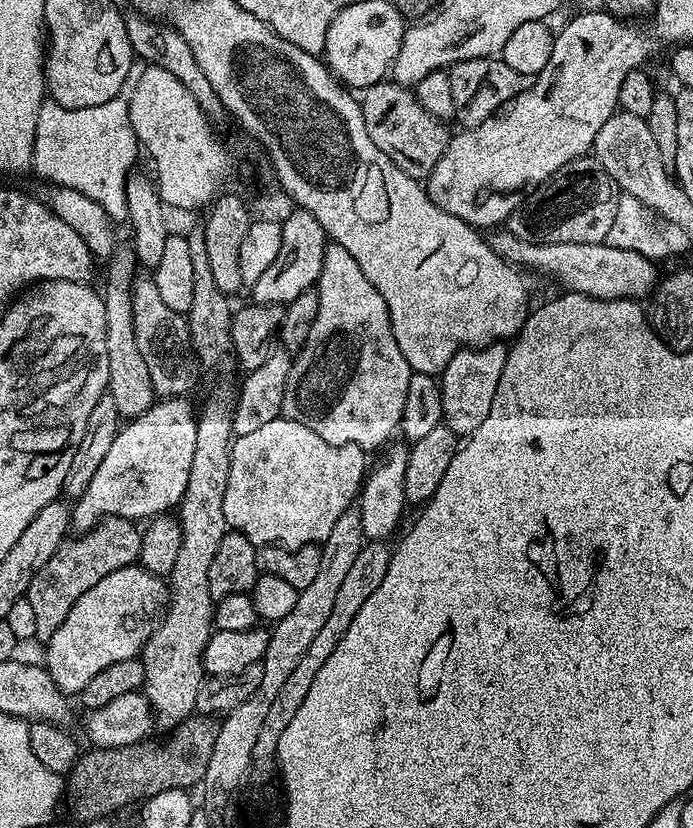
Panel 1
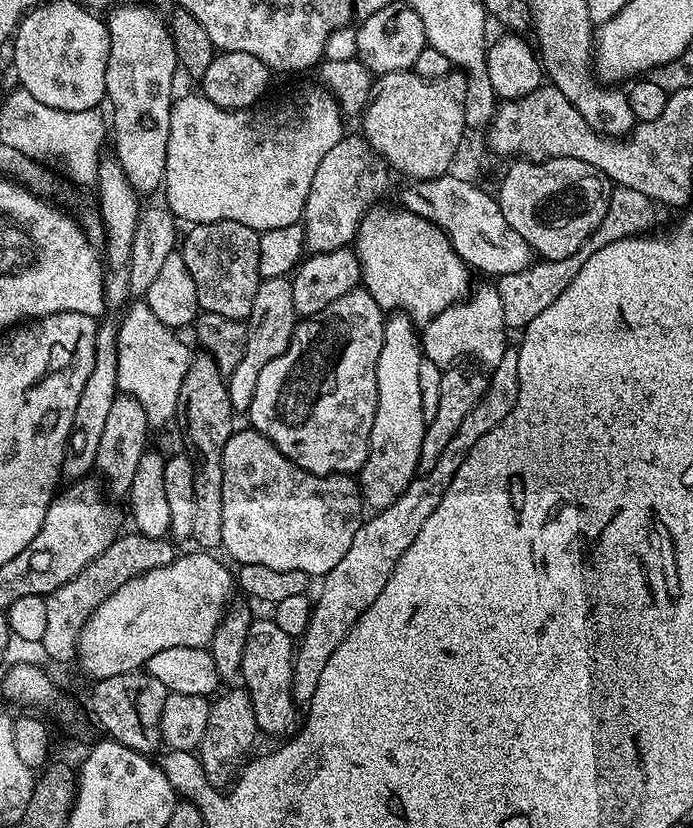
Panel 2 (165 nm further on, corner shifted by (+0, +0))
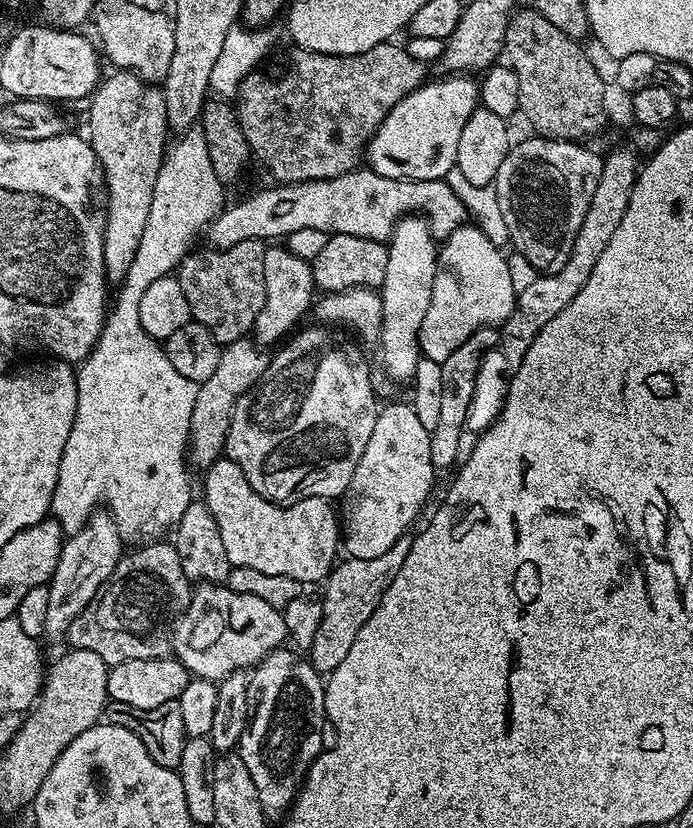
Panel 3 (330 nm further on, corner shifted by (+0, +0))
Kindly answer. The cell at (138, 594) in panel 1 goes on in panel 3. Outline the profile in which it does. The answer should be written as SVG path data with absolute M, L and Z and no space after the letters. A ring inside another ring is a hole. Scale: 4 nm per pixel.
M201 583L174 623L170 639L175 659L182 661L193 677L213 682L223 680L231 672L251 669L288 640L281 609L254 598L254 594L238 594L224 584Z

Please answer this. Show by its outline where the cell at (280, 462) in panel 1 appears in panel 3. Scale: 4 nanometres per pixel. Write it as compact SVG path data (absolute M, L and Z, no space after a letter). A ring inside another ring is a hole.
M221 458L211 464L206 469L206 475L208 476L204 480L204 496L202 496L203 503L207 504L210 514L214 514L214 522L218 522L218 531L222 534L222 542L226 546L226 558L231 562L232 567L241 568L242 566L250 566L250 570L262 570L262 574L278 574L279 576L285 576L286 578L294 578L301 586L308 586L308 584L319 585L321 581L327 577L328 573L332 571L334 565L337 563L338 555L336 551L340 552L342 548L342 529L341 521L338 519L337 509L329 501L322 498L306 498L305 500L299 500L293 504L275 504L272 500L262 498L262 494L258 494L254 490L254 486L250 486L250 482L246 482L246 474L242 474L240 469L234 461L227 458Z

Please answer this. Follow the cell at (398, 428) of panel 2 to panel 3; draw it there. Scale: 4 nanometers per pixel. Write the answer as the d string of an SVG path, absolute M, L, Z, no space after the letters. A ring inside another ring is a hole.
M410 214L396 223L392 229L392 239L388 244L386 258L386 278L378 289L382 302L382 318L380 319L380 360L384 363L384 372L392 380L411 381L420 357L420 331L422 318L426 318L426 310L430 310L430 290L434 290L434 274L436 273L436 258L438 241L428 229L427 219L420 214Z

